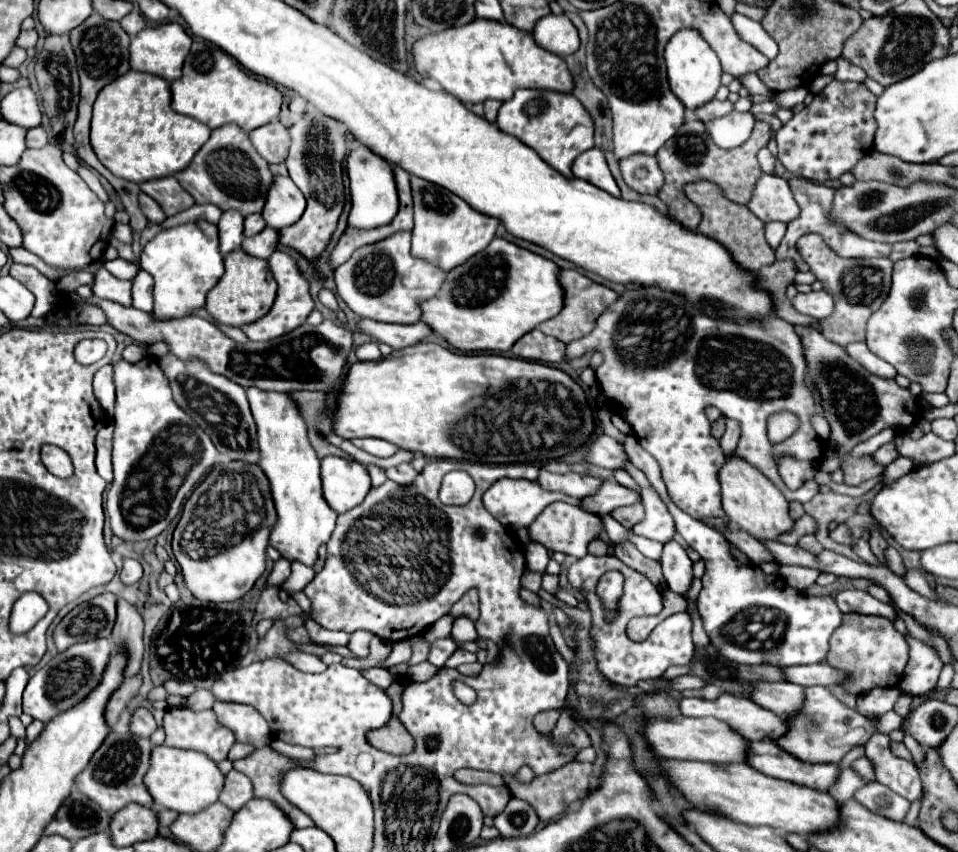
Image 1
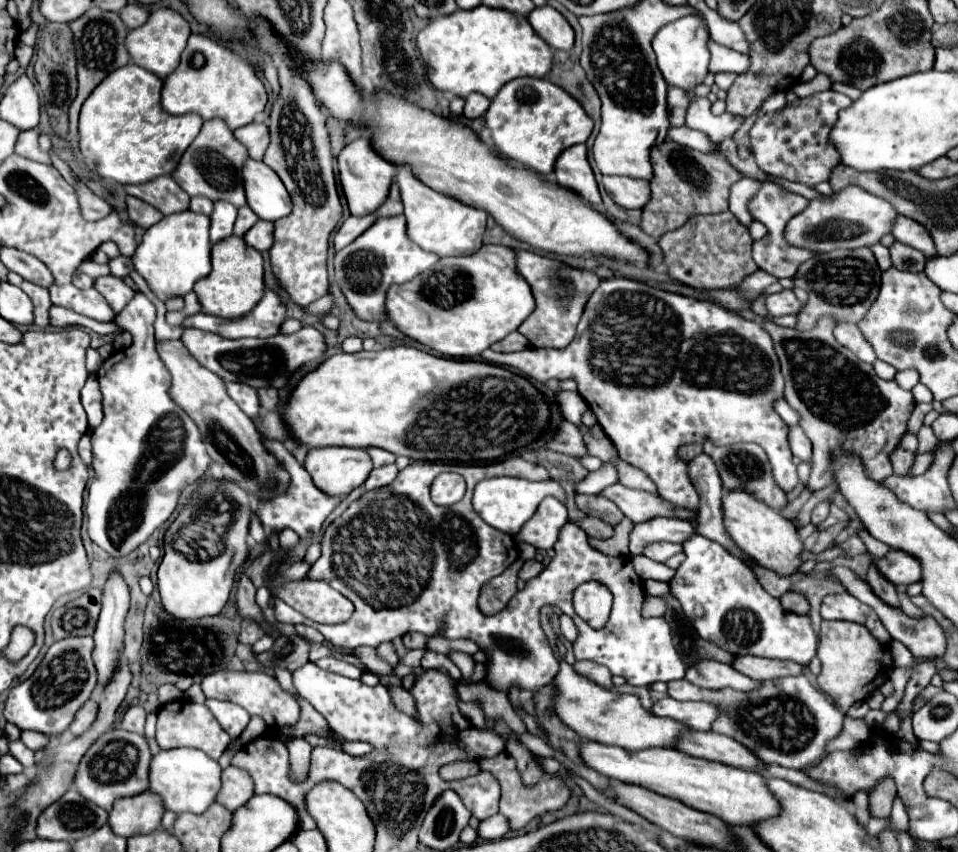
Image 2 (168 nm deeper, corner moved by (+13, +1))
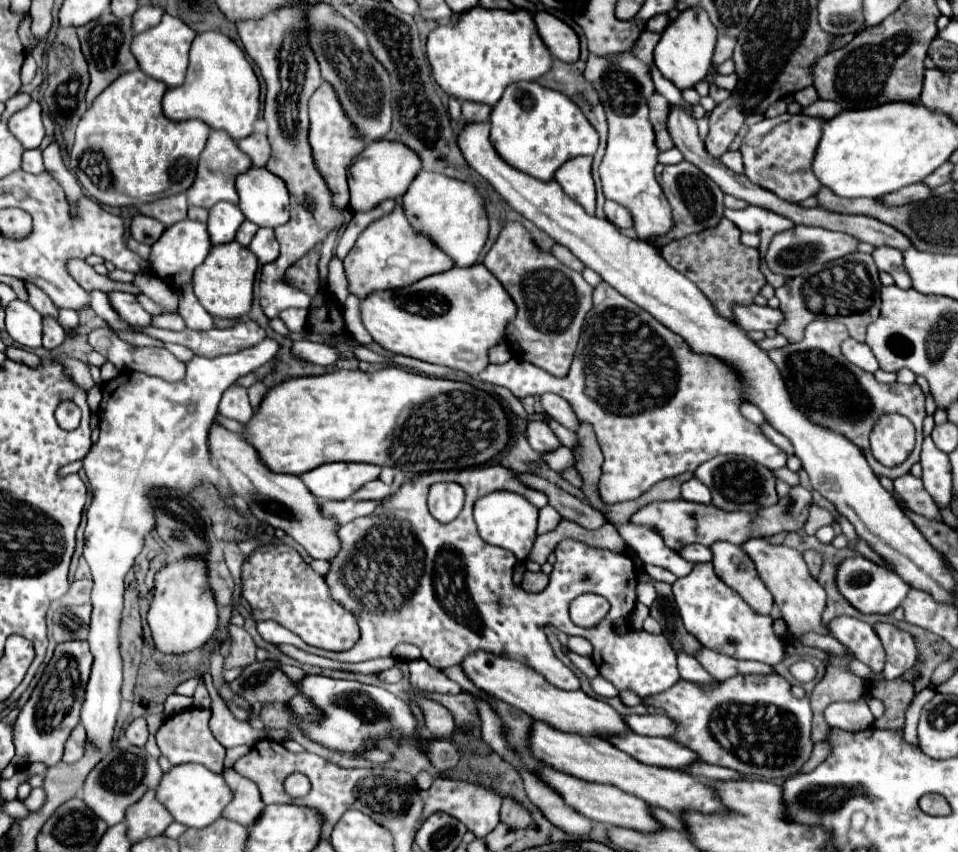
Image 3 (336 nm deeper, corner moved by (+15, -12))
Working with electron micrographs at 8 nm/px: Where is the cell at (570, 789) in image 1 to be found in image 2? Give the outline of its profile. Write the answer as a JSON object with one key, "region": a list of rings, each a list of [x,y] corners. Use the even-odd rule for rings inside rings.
{"region":[[[507,751],[499,753],[499,757],[481,761],[479,767],[481,767],[483,771],[491,771],[491,773],[497,777],[497,781],[499,781],[499,785],[501,785],[499,813],[501,813],[503,817],[507,817],[509,827],[511,827],[513,831],[523,829],[531,819],[539,817],[541,813],[561,809],[561,807],[567,803],[567,799],[569,799],[569,789],[567,789],[565,781],[563,781],[559,775],[543,775],[541,781],[539,781],[535,787],[527,789],[527,787],[521,783],[521,777],[519,777],[517,767],[515,767],[515,759],[513,759]]]}

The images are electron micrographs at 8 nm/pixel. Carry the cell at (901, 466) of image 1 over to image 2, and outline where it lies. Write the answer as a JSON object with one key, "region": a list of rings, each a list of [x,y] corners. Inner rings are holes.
{"region":[[[922,425],[916,436],[919,442],[917,454],[933,450],[938,442],[930,426]]]}

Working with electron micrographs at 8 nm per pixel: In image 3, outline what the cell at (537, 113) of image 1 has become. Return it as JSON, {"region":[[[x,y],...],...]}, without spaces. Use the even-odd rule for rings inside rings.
{"region":[[[517,82],[505,90],[501,102],[491,112],[491,140],[497,154],[519,172],[541,182],[553,178],[555,170],[571,158],[595,154],[599,136],[589,120],[565,98],[565,94],[549,90],[537,82]]]}

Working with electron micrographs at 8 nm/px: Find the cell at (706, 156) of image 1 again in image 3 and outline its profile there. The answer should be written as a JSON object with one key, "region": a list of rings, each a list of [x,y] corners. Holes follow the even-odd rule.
{"region":[[[683,160],[679,164],[675,164],[675,166],[663,166],[657,180],[659,180],[659,184],[663,188],[663,194],[667,196],[667,200],[669,200],[669,204],[673,208],[673,228],[665,236],[659,236],[659,238],[655,238],[651,242],[655,248],[663,248],[667,242],[685,238],[685,236],[689,236],[693,232],[713,228],[723,218],[723,210],[725,210],[723,196],[725,196],[725,192],[717,184],[713,184],[709,180],[709,176],[705,176],[691,162]]]}

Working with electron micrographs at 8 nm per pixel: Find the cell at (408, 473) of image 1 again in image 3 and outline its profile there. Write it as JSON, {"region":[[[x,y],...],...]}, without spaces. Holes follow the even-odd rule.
{"region":[[[373,480],[373,482],[365,484],[361,490],[357,490],[357,494],[353,494],[353,498],[355,500],[385,500],[391,492],[393,492],[391,486],[383,484],[381,480]]]}

